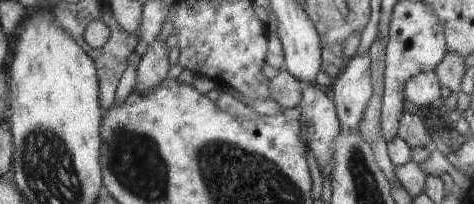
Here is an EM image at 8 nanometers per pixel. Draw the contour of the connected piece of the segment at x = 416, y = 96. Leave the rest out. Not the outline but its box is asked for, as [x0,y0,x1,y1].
[404,71,442,106]

